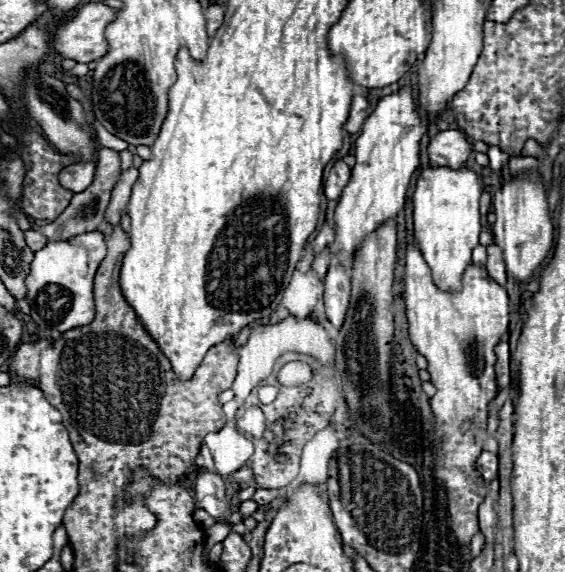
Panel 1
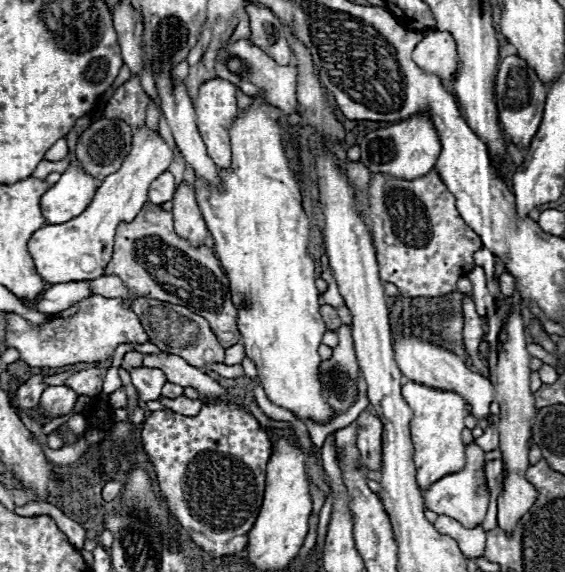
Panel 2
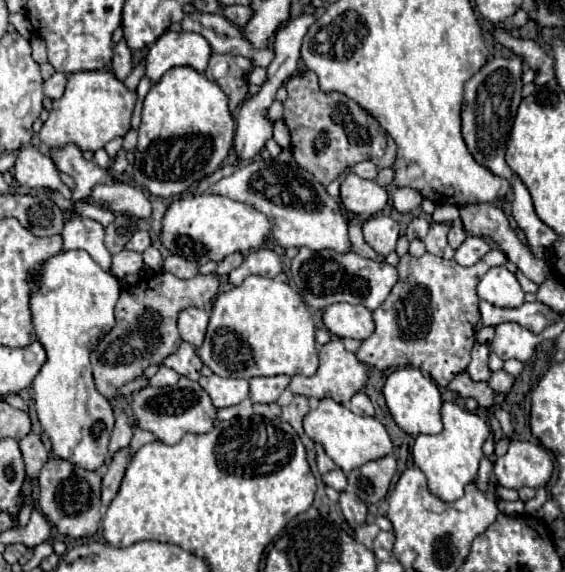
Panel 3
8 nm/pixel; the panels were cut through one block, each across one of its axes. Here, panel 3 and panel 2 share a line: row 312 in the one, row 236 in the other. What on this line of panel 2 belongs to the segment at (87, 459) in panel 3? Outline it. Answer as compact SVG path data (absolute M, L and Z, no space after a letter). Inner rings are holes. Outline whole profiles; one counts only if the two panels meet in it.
M146 124L132 130L132 150L126 154L118 172L112 172L98 186L88 208L64 222L64 224L46 224L36 230L28 242L28 250L34 258L36 270L44 282L80 282L100 278L110 256L116 226L120 222L132 222L142 206L148 202L148 188L154 178L168 170L174 158L172 148L162 140L158 130L150 130Z

